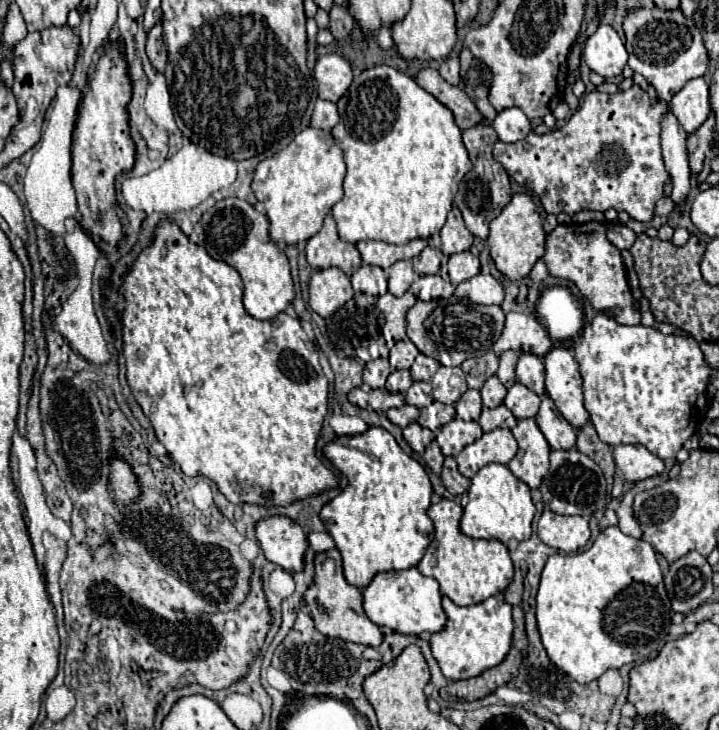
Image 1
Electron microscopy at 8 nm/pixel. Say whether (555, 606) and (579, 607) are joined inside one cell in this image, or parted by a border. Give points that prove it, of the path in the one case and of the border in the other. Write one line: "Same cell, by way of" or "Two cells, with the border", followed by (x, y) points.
Same cell, by way of (566, 612)

